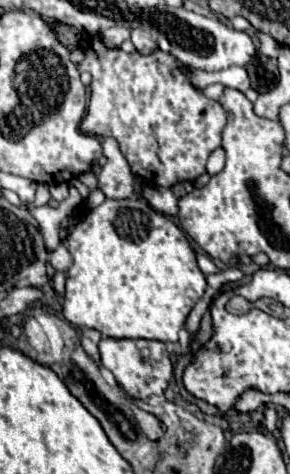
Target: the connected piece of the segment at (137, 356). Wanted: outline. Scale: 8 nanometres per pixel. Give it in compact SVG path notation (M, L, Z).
M102 338L98 348L100 348L100 364L114 374L116 382L130 398L144 400L152 394L164 394L164 390L168 388L168 382L172 378L172 360L164 342L142 340L142 338L136 338L136 340Z

